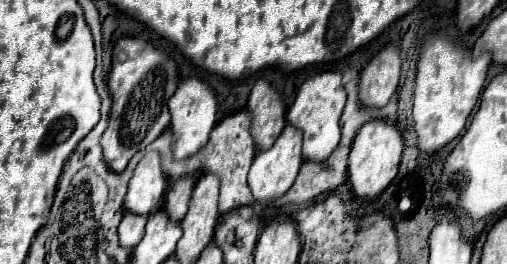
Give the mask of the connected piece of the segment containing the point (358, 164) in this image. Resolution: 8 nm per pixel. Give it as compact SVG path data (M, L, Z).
M372 119L360 127L356 139L352 143L350 159L348 159L348 181L358 197L376 197L380 195L390 181L398 173L398 165L402 159L404 139L396 123Z

